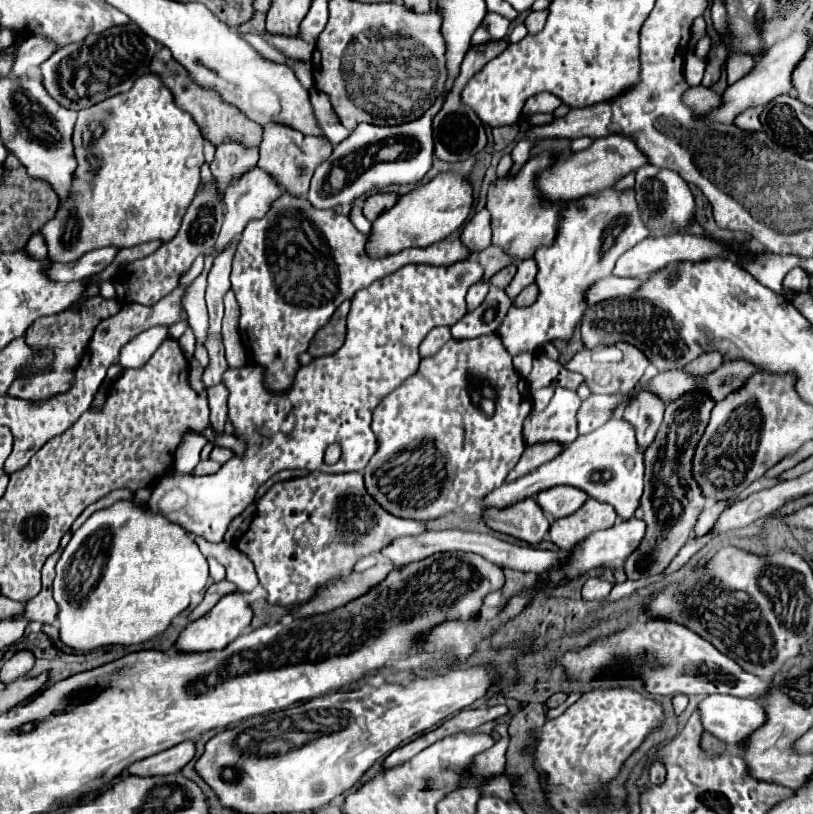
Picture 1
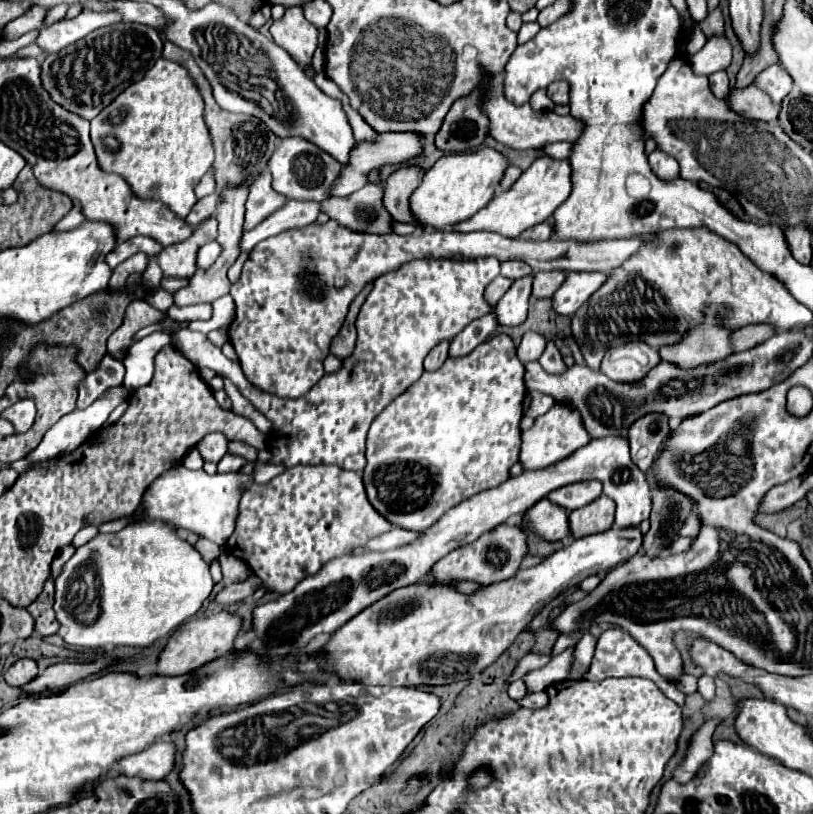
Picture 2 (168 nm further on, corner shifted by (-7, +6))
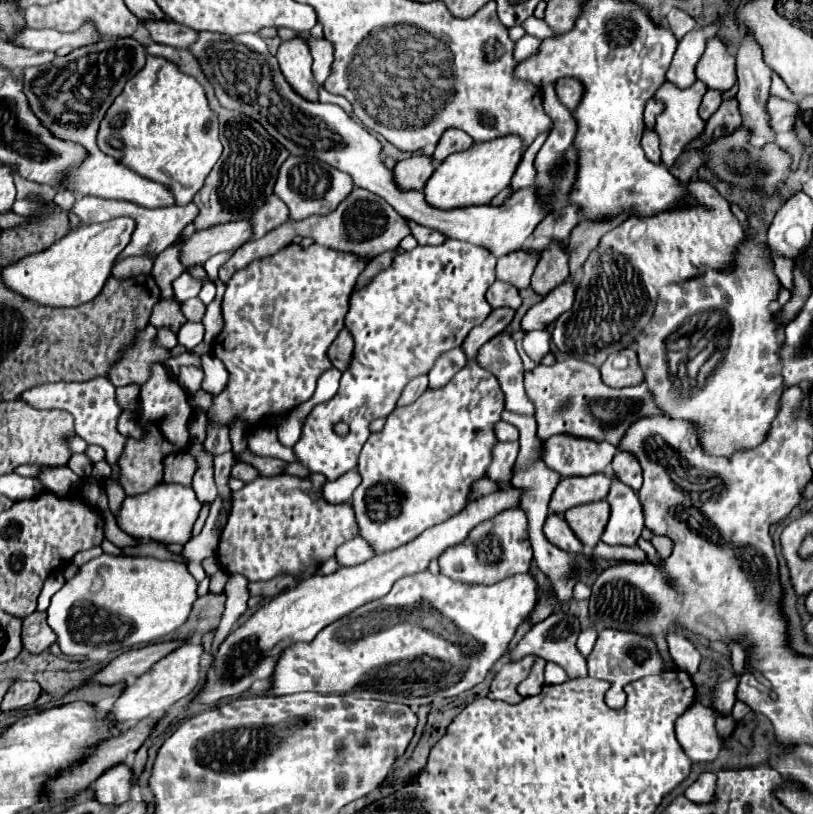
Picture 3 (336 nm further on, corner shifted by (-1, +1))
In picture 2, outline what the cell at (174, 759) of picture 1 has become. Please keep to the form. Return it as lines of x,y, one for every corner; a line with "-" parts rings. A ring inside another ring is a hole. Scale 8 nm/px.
153,743
139,753
119,759
119,767
121,773
127,777
159,781
173,769
173,759
175,759
173,743

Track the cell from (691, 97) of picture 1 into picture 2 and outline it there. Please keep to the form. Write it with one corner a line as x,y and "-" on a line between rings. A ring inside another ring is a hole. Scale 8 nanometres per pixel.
749,85
741,91
731,89
727,103
733,111
737,111
739,115
745,115
747,119
777,121
777,117
779,117
779,107
757,85

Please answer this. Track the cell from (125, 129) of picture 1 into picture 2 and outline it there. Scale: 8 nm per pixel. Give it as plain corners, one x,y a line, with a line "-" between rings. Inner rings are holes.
163,57
157,59
141,81
127,87
109,107
105,107
105,111
101,111
101,115
91,121
91,139
101,169
121,175
133,187
135,195
141,195
143,199
159,199
185,219
191,207
197,203
195,187
211,169
215,159
213,139
203,119
203,107
205,103
199,87
185,67

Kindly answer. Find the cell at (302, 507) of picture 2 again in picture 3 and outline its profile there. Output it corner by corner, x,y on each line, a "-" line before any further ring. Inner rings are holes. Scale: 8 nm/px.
279,474
263,478
245,484
241,490
233,492
233,506
231,514
227,518
227,524
221,532
219,546
217,546
217,560
221,568
227,574
243,574
249,582
255,580
271,580
275,576
291,576
295,580
303,580
307,576
317,574
319,566
329,560
337,548
355,536
359,536
355,512
349,502
331,504
323,498
323,484
327,482
325,476
309,474
305,478
291,476
291,474

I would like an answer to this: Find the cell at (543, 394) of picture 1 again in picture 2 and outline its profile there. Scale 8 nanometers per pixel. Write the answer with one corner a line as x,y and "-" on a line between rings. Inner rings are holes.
547,341
547,347
539,357
539,363
545,367
545,371
565,371
565,363
559,349
555,347
555,341

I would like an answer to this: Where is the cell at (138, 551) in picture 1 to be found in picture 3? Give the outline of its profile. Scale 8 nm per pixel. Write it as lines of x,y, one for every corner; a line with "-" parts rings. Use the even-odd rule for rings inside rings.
101,554
99,558
93,558
89,562
85,562
83,566
79,566
77,574
73,578
69,578
65,582
65,586
51,598
51,606
47,608
47,624
51,626
51,630
57,634
57,644
61,648
63,654
67,656
87,656
91,648
97,648
101,644
105,644
109,650
127,650
131,646
137,646
137,644
145,644
145,642
153,642
153,640
159,640
171,632
175,632
179,626
185,624
185,620
189,618
191,610
193,610
193,604
197,600
197,580
193,578
193,574
187,570
187,564
183,562
177,562
177,560
157,560
157,558
133,558
133,556
111,556
111,554
-
89,608
101,608
105,610
107,614
99,616
99,614
93,614
93,610

